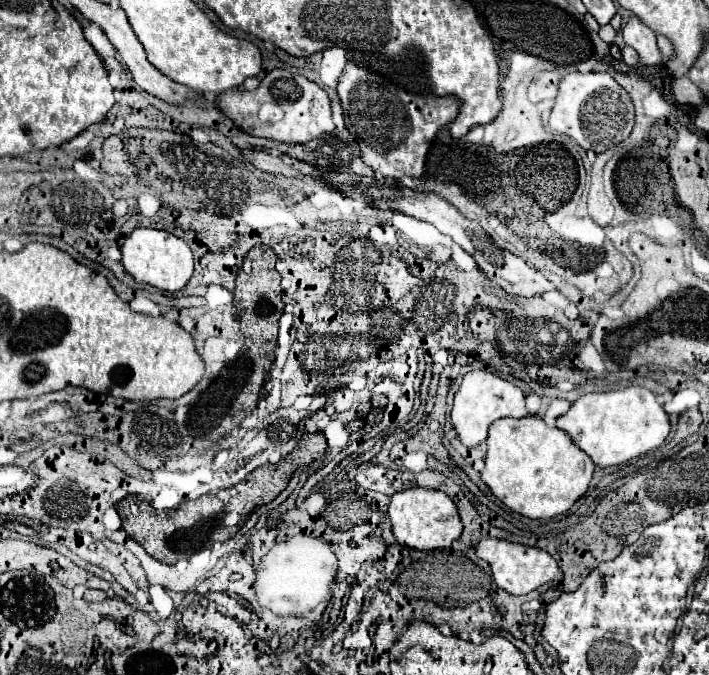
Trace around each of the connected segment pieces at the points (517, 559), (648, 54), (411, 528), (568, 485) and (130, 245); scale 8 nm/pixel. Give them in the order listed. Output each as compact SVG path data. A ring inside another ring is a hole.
M486 538L476 546L476 556L486 560L492 568L492 576L496 580L496 584L506 590L512 596L522 596L528 594L536 588L540 588L546 582L560 582L562 580L562 570L558 568L556 560L540 548L534 546L524 546L524 544L514 544L508 540L498 540L498 538Z
M632 16L626 22L626 26L622 28L622 36L624 42L638 52L642 64L646 66L662 64L662 52L656 46L656 34L650 28L646 28L646 24L642 24L636 16Z
M408 488L408 490L396 492L392 496L388 514L390 514L394 538L398 540L398 544L412 550L448 548L462 534L462 522L460 522L456 504L444 492L438 492L438 490Z
M526 416L526 418L502 418L490 424L488 428L488 452L484 460L484 470L480 472L482 482L492 490L492 494L512 512L532 518L532 520L550 520L558 514L564 514L572 508L572 504L588 490L590 478L594 474L594 464L592 460L580 450L574 448L574 442L570 436L564 436L562 430L556 426L550 428L546 426L544 420L536 416Z
M136 228L132 234L124 240L122 244L122 264L126 272L140 284L150 284L158 290L166 292L178 292L182 290L192 272L194 272L194 260L188 244L174 234L166 230L156 230L156 228Z

